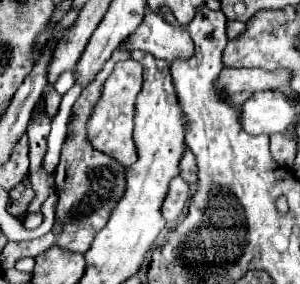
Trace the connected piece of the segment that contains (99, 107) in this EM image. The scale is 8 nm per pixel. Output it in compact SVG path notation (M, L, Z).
M135 60L117 62L113 72L109 74L109 78L105 80L101 98L95 104L93 114L87 122L87 136L89 136L91 146L95 150L115 158L121 166L129 166L137 158L137 150L133 144L133 104L135 104L137 92L141 90L141 84L143 84L143 76L141 76L139 62L135 62Z

